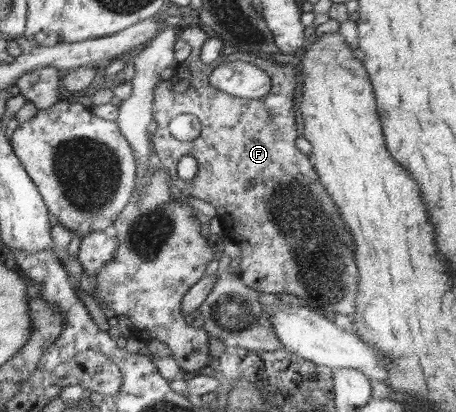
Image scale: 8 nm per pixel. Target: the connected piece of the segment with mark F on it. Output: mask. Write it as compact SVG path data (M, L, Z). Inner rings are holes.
M183 25L178 37L191 47L191 53L185 61L175 66L173 78L161 80L154 89L153 113L156 132L153 133L153 151L155 157L167 169L171 185L179 188L183 194L210 203L217 212L217 219L223 225L222 236L240 247L241 259L238 276L244 285L263 293L291 293L305 299L308 305L322 311L331 318L340 313L352 317L355 311L355 298L359 289L359 271L355 261L355 244L348 225L341 221L341 214L319 182L308 155L296 147L299 137L297 117L295 117L295 89L299 85L297 75L300 72L292 64L279 65L267 59L259 59L259 67L271 78L272 88L267 95L259 99L245 99L219 91L209 83L212 67L227 60L218 57L210 65L199 58L203 44L208 39L207 32L199 27ZM187 79L189 87L182 92L174 90L174 83ZM181 114L195 115L201 122L202 130L193 141L181 142L169 133L168 122ZM183 156L191 156L197 161L197 175L191 181L183 181L177 173L177 162Z

